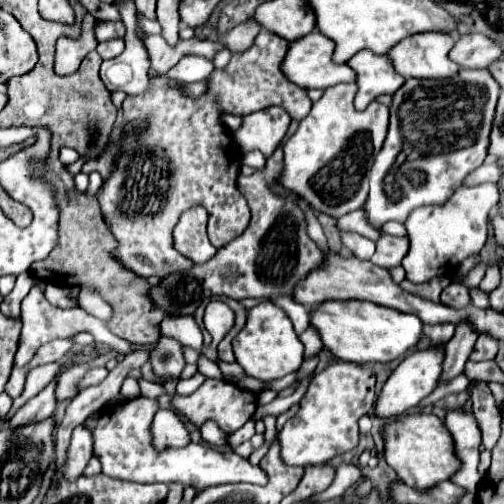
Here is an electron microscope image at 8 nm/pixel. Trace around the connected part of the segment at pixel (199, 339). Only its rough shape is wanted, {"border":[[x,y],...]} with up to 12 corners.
{"border":[[165,318],[159,322],[159,336],[177,338],[183,346],[205,352],[203,336],[195,318]]}

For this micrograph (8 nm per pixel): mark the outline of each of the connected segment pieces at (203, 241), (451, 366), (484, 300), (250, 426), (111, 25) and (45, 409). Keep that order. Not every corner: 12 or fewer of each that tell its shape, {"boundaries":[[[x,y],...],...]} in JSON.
{"boundaries":[[[207,210],[181,214],[175,248],[195,264],[217,252],[207,238]],[[465,324],[445,346],[439,384],[463,372],[477,334]],[[478,287],[470,290],[471,304],[489,307],[489,294]],[[255,422],[229,434],[231,448],[237,448],[255,433]],[[103,22],[95,26],[99,42],[123,38],[123,22]],[[55,380],[9,420],[27,426],[55,410]]]}

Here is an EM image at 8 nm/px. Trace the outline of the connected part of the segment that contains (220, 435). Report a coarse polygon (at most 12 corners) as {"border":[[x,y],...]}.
{"border":[[212,421],[200,428],[202,439],[221,447],[228,435]]}

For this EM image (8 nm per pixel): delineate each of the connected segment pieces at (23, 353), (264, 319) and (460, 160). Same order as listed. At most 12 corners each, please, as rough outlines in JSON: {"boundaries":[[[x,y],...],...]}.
{"boundaries":[[[41,286],[23,300],[14,358],[28,364],[39,346],[91,330],[85,310],[49,304]],[[271,300],[249,310],[233,340],[261,382],[297,372],[303,344]],[[489,70],[407,80],[371,170],[373,228],[445,204],[487,156]]]}

